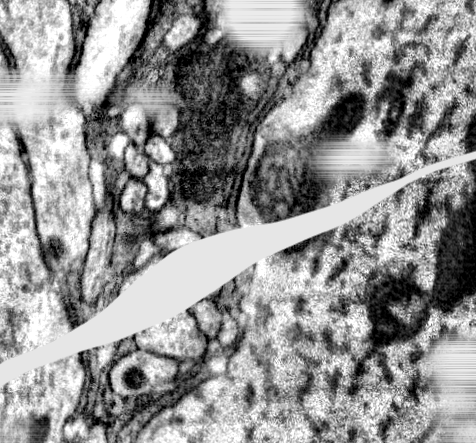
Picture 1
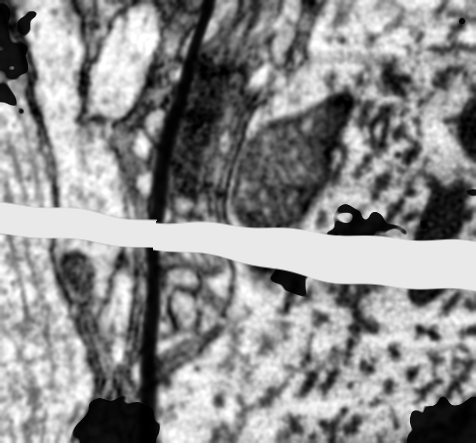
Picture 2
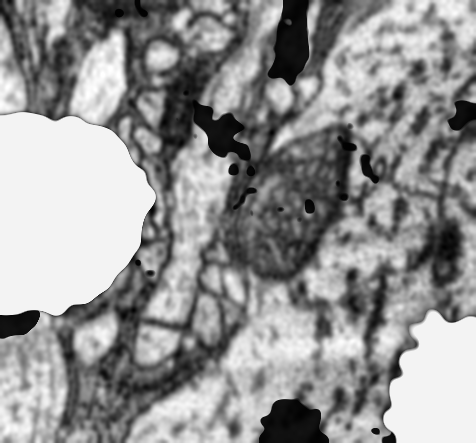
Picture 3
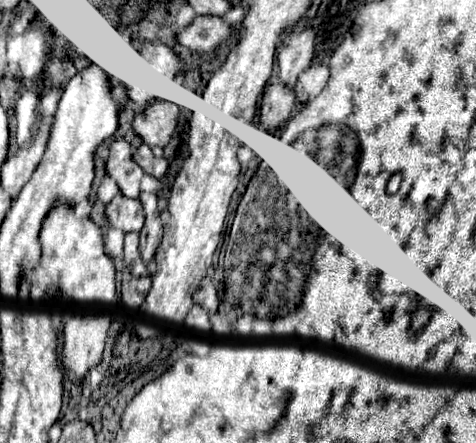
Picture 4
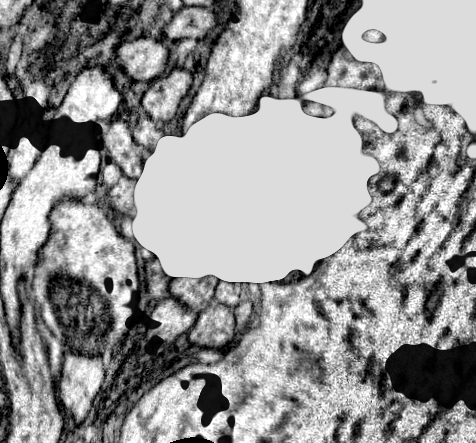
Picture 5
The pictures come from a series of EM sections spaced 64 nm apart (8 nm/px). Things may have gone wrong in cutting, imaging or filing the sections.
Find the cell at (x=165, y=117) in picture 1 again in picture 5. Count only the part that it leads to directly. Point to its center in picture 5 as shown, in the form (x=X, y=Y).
(x=162, y=99)

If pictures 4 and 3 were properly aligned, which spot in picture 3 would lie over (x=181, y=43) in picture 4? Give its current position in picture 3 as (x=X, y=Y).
(x=171, y=40)

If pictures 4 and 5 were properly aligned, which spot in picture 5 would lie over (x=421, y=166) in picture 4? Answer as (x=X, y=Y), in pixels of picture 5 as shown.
(x=416, y=167)

